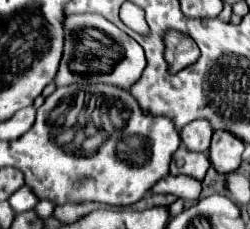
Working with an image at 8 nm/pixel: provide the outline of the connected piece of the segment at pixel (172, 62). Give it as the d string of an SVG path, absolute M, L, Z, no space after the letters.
M167 31L165 61L169 63L169 73L177 73L183 67L195 63L199 55L199 47L193 45L193 39L189 39L189 35L181 35L179 31Z

